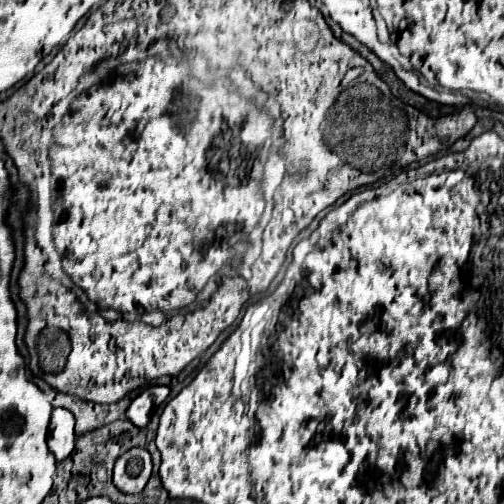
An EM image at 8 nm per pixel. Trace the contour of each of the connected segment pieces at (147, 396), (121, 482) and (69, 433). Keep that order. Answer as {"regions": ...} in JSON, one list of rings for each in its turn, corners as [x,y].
{"regions":[[[[163,384],[145,388],[137,398],[133,398],[131,406],[127,408],[127,418],[135,426],[145,426],[151,418],[151,412],[169,396],[169,392],[171,392],[171,388],[163,386]]],[[[131,448],[115,462],[113,484],[125,494],[139,494],[151,476],[151,454],[143,448]]],[[[55,408],[49,424],[49,450],[57,460],[65,460],[75,448],[75,416],[65,408]]]]}

